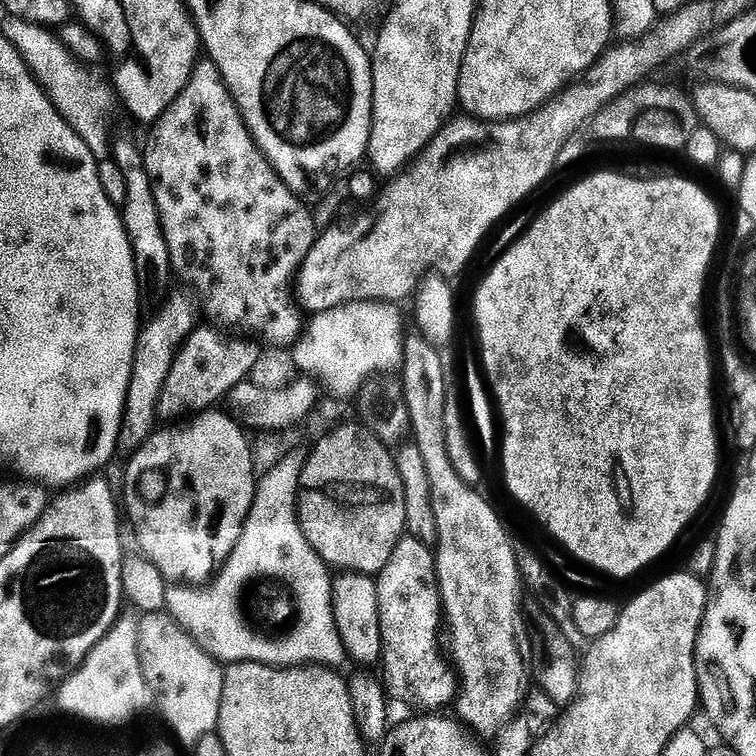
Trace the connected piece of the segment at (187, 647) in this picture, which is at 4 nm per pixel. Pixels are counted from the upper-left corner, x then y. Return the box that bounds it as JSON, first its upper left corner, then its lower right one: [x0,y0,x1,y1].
[139,611,224,749]

